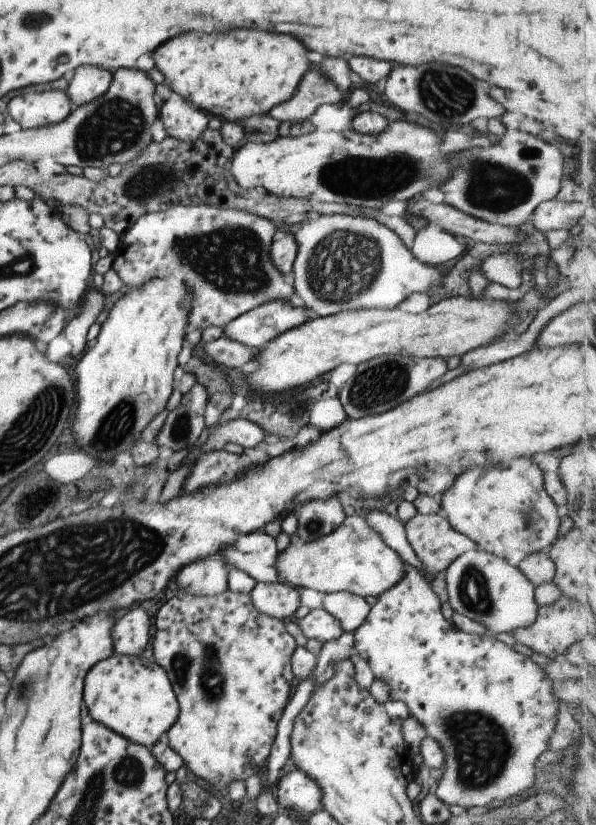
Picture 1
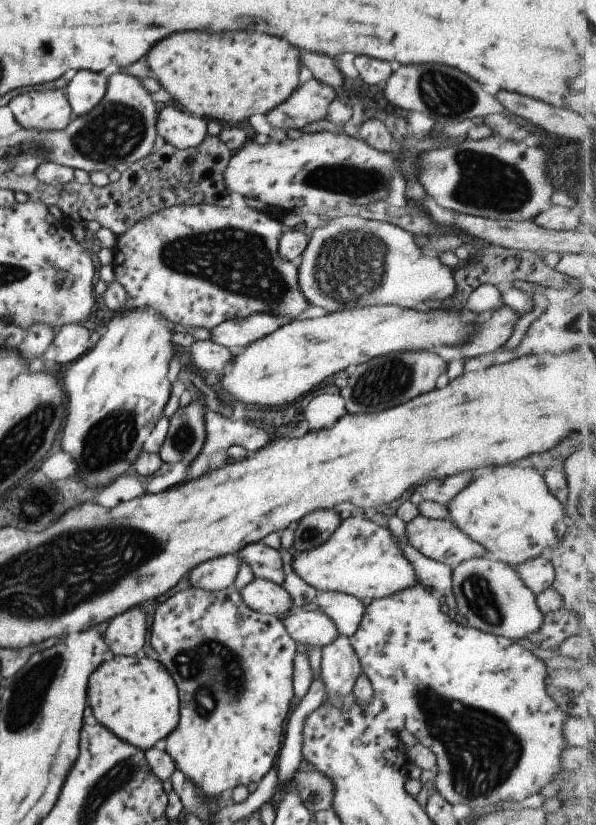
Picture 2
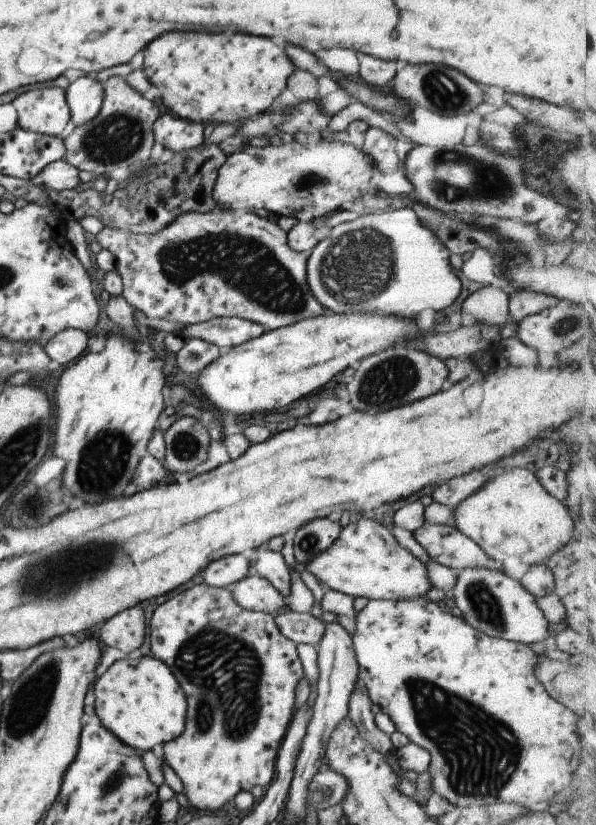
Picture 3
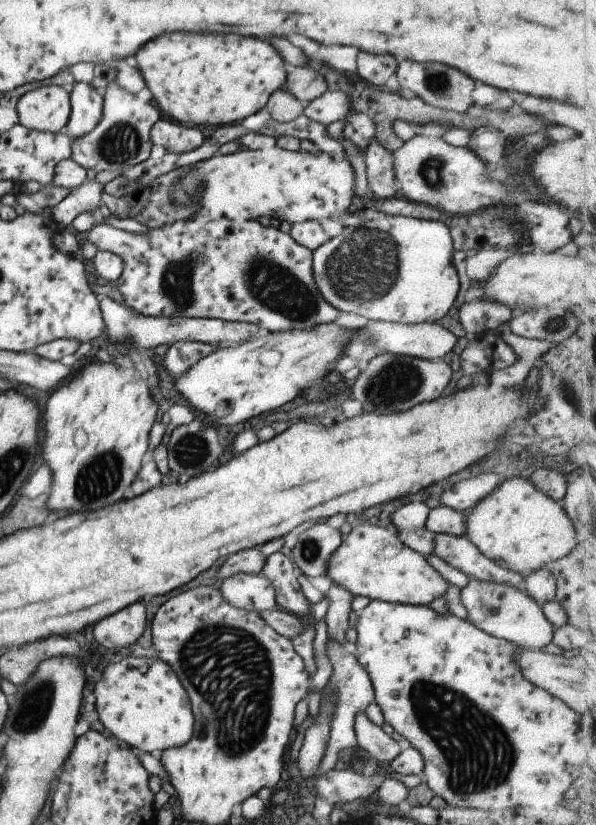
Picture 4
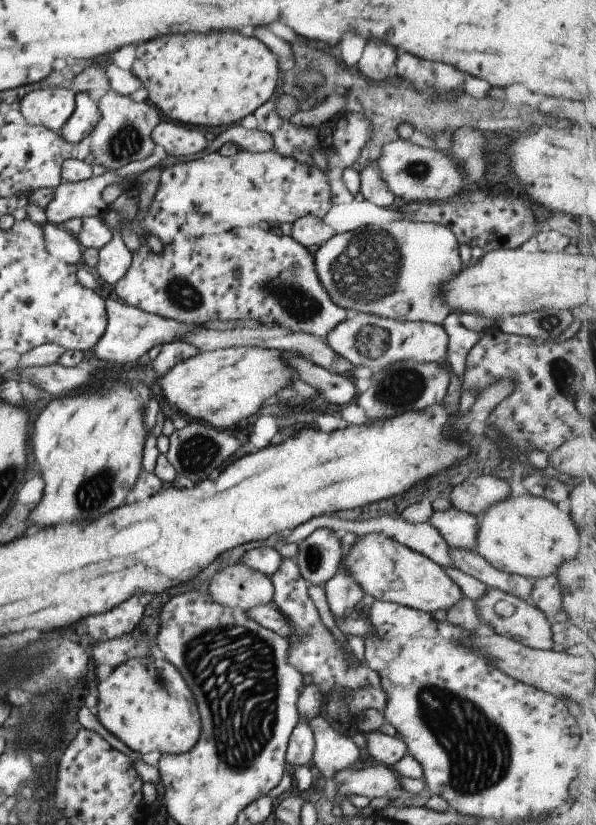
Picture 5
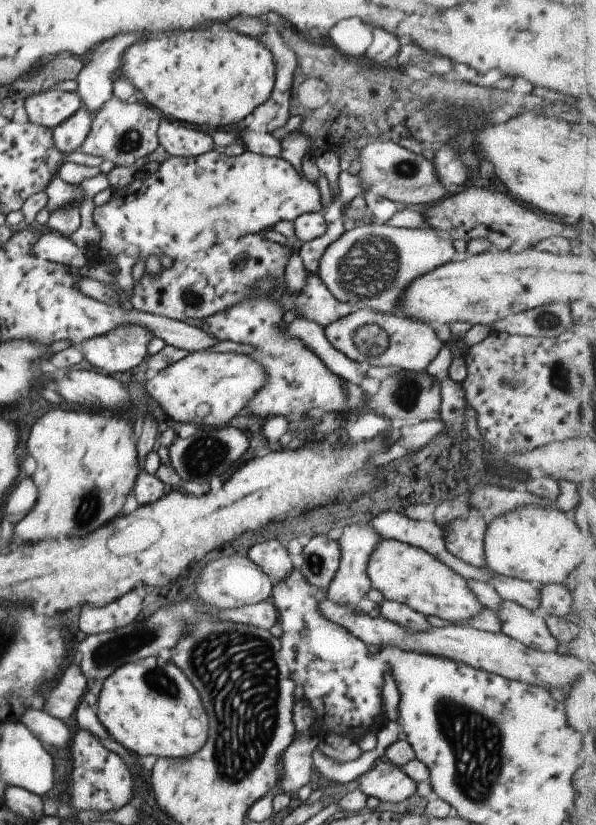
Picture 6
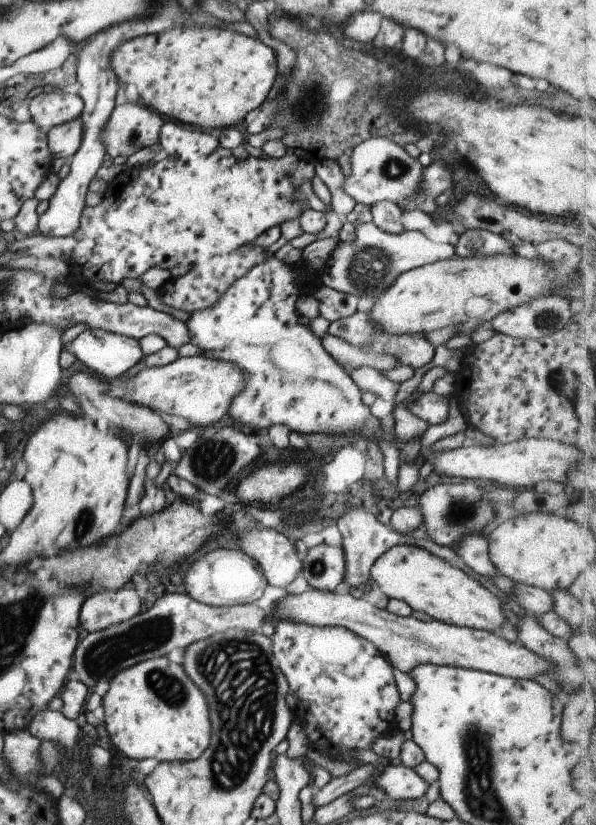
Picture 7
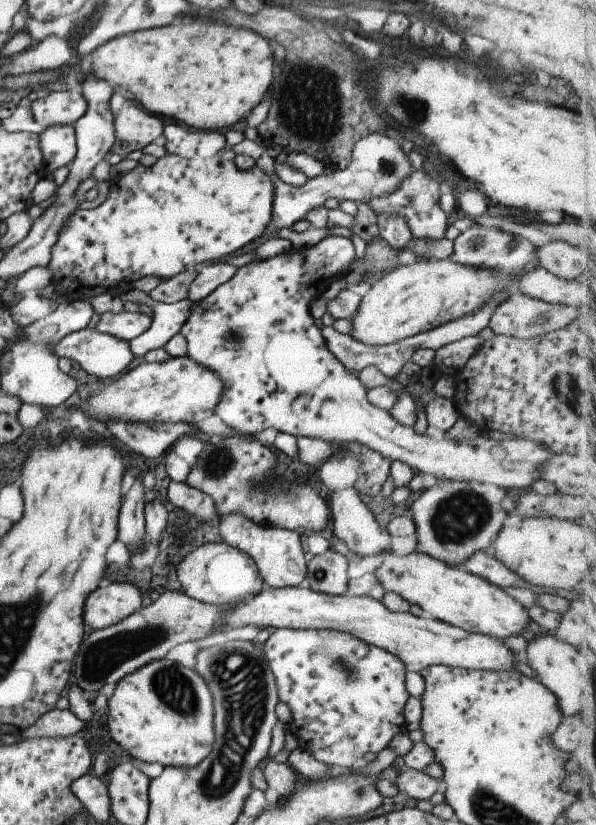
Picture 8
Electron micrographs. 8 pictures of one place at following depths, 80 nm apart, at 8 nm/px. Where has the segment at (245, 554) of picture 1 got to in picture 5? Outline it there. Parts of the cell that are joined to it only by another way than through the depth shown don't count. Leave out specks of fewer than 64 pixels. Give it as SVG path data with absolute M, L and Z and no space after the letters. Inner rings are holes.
M281 557L279 566L270 574L273 587L272 603L276 609L286 618L289 628L295 628L288 640L288 661L297 667L303 674L311 676L311 683L316 684L320 694L333 690L333 688L351 688L355 690L359 686L371 683L371 670L361 661L361 668L347 668L345 658L337 644L333 642L331 634L319 621L317 610L307 596L308 582L299 574L297 565L291 559Z

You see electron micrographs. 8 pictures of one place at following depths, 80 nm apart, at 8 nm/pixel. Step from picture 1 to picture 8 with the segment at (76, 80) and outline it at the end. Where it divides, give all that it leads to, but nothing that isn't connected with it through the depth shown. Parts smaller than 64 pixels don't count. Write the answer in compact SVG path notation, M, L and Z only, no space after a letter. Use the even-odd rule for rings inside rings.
M55 125L47 127L38 136L39 148L46 164L47 173L51 174L60 166L69 166L76 153L76 140L73 125Z

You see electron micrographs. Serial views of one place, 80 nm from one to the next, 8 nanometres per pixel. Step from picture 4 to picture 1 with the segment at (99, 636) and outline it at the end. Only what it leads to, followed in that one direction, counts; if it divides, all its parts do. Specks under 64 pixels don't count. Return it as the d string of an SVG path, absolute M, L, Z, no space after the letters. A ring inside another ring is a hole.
M129 608L113 626L115 654L139 657L149 642L149 620L141 608Z

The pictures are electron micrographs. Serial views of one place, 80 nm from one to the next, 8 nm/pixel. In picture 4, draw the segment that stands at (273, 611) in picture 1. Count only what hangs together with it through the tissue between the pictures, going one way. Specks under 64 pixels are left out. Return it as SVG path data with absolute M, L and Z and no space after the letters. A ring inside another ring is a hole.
M234 573L217 585L223 600L230 606L263 613L276 609L272 585L257 573Z

